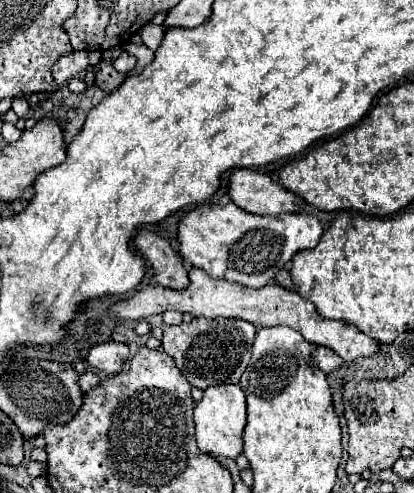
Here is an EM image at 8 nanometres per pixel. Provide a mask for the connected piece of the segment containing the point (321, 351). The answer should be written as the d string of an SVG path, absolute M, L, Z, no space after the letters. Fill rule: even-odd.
M315 346L313 354L311 354L311 360L313 360L313 362L317 364L317 368L321 368L323 372L331 372L331 370L335 370L335 368L339 368L339 366L345 364L339 356L335 356L335 352L331 352L329 348L323 348L323 346Z

